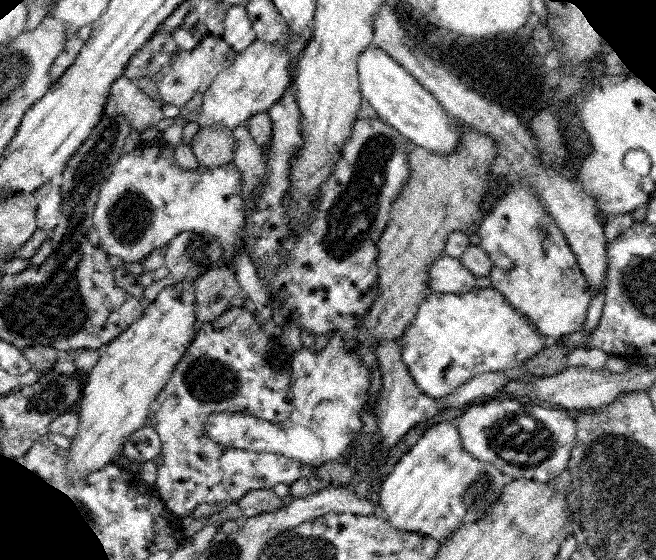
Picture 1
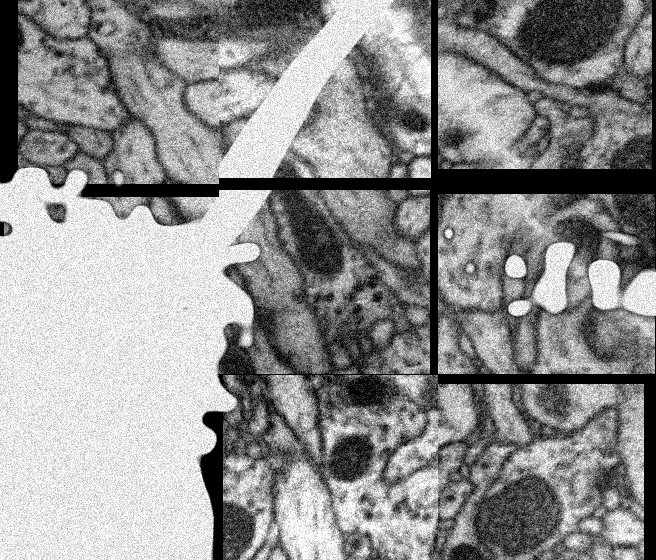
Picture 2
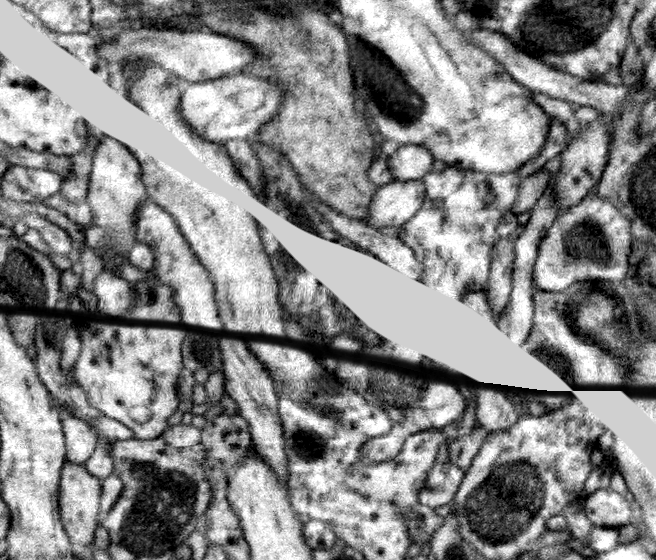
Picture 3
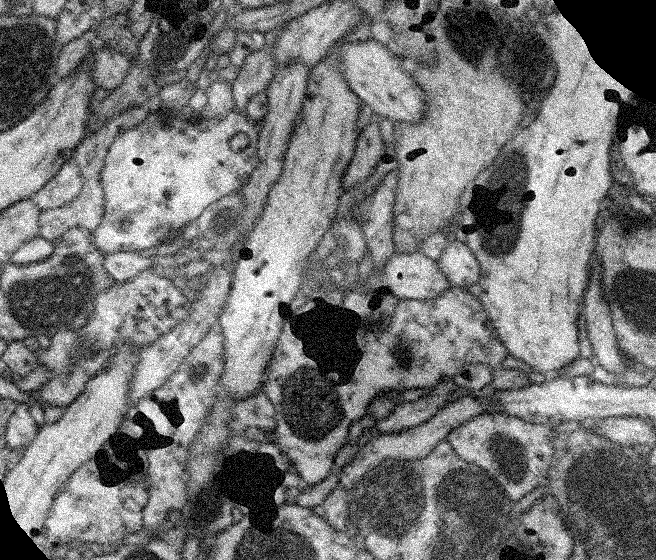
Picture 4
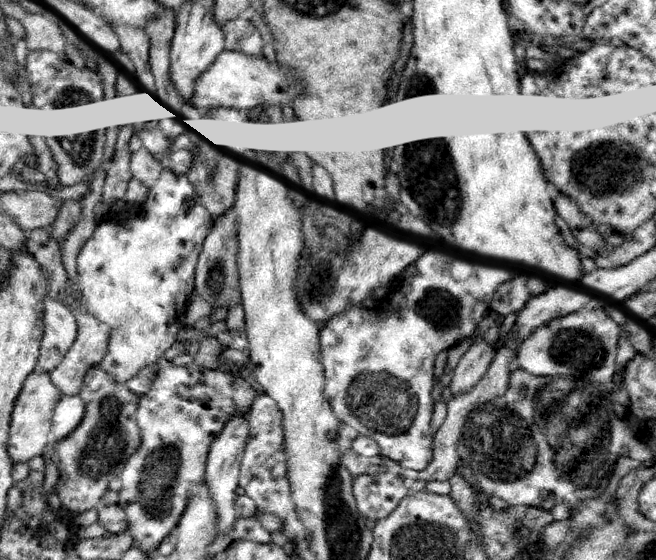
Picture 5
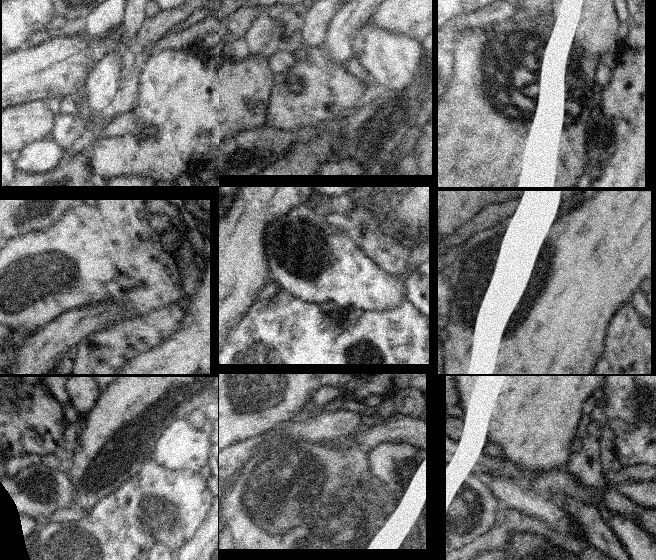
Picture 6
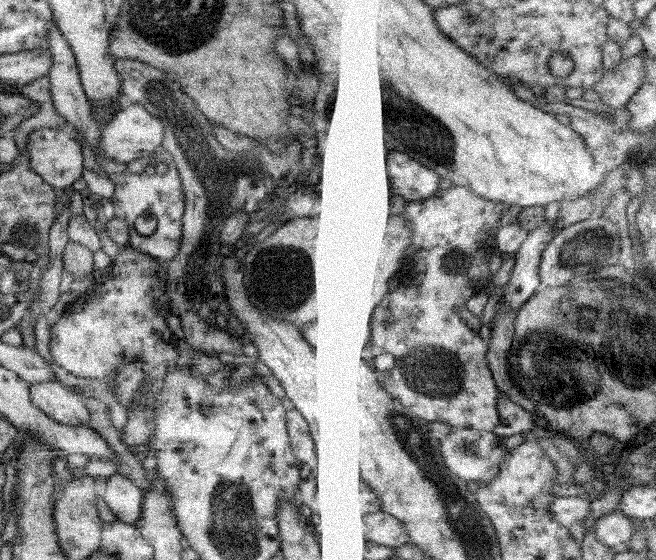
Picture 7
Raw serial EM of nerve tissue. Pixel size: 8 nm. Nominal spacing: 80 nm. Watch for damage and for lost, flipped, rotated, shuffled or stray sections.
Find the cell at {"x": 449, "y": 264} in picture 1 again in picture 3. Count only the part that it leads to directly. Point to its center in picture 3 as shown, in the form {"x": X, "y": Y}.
{"x": 396, "y": 204}

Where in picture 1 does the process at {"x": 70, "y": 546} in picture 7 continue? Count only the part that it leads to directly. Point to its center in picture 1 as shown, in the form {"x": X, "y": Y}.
{"x": 9, "y": 224}

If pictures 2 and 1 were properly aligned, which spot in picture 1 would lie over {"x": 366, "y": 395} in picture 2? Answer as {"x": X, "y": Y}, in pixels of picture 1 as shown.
{"x": 265, "y": 354}

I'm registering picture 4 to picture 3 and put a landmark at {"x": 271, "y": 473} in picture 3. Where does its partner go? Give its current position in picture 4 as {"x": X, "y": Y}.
{"x": 150, "y": 363}

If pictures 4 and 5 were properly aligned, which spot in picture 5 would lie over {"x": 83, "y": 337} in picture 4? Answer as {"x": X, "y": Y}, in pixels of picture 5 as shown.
{"x": 152, "y": 459}

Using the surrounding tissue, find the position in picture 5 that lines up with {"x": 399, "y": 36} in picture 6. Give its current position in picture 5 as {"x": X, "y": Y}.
{"x": 208, "y": 63}

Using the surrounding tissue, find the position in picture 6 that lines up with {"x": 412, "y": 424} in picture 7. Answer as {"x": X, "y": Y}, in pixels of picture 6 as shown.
{"x": 205, "y": 385}

